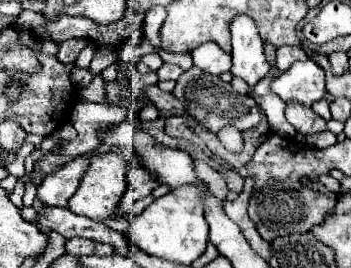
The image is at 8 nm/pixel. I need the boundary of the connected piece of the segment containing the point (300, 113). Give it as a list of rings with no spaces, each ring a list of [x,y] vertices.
[[[298,104],[286,106],[286,120],[296,128],[296,134],[300,134],[302,138],[326,130],[326,120],[322,120],[318,114],[312,112],[312,108],[306,106],[298,106]]]

